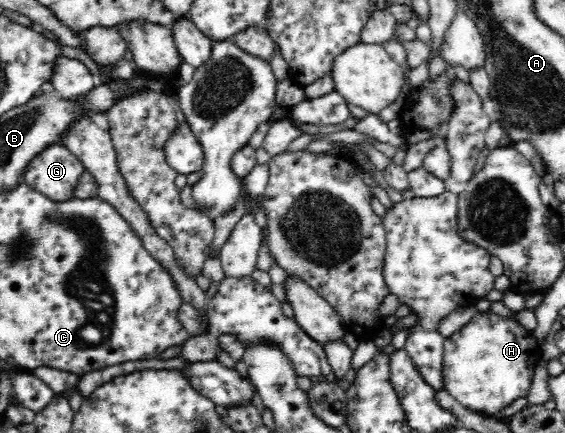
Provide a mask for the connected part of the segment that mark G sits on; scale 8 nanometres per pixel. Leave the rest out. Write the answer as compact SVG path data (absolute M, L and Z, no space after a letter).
M62 144L52 145L42 151L30 165L22 183L43 193L52 201L68 201L85 167L68 148Z

